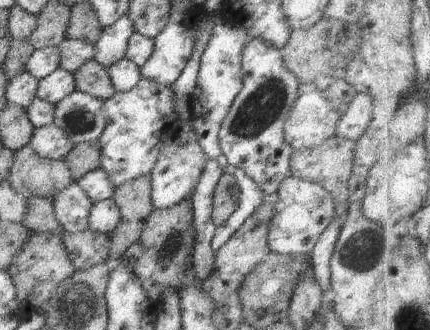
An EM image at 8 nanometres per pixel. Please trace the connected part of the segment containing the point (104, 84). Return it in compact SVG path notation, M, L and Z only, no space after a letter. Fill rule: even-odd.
M96 60L84 62L76 72L73 73L75 90L82 91L101 101L108 100L114 96L117 90L112 84L107 68L100 66Z

